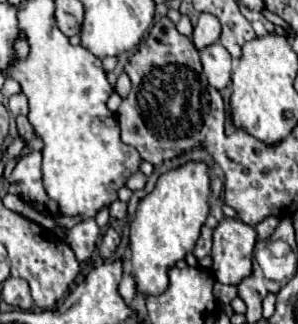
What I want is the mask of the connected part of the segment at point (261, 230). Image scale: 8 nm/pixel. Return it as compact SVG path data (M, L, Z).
M269 216L269 218L265 218L263 222L259 222L259 224L255 226L257 238L259 238L259 240L267 240L267 238L273 234L273 230L275 230L277 224L279 224L279 218L275 218L275 216Z

